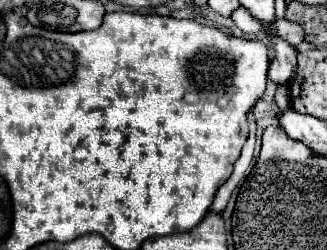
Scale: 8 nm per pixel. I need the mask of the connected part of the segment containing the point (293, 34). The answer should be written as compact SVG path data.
M277 19L275 21L275 29L279 35L283 35L293 47L299 47L303 41L305 41L305 33L303 33L303 27L289 21L289 19Z

